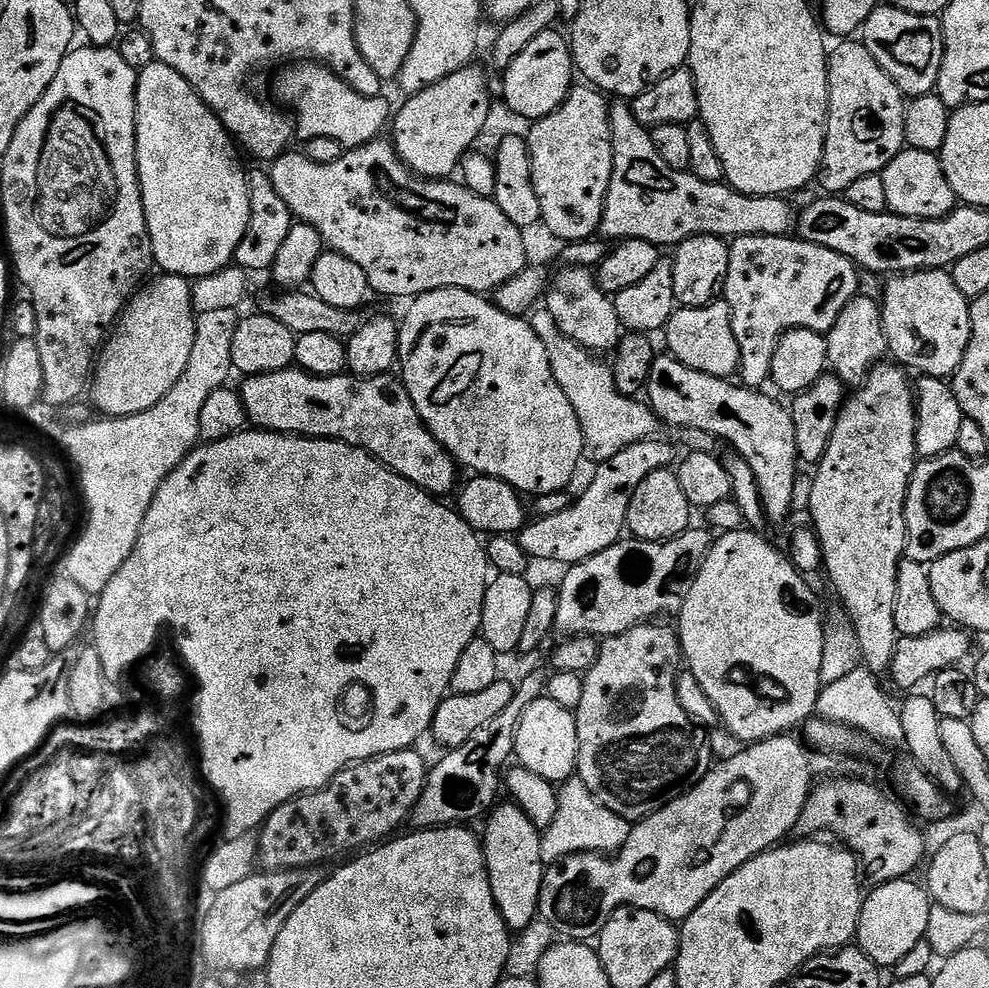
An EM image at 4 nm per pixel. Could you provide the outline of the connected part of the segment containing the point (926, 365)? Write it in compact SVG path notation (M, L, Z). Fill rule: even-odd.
M948 270L900 274L889 280L884 284L880 313L891 359L920 376L951 378L966 354L966 346L970 346L970 301L964 297L962 290L958 290L958 286L954 286L954 278Z

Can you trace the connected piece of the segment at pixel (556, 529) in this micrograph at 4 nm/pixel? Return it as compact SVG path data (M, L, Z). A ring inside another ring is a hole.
M653 438L628 446L621 453L616 454L614 458L601 463L595 469L597 472L593 474L588 489L577 500L576 498L573 499L566 510L562 510L561 513L553 514L550 517L542 516L533 519L533 524L532 521L525 523L524 529L518 533L518 539L525 554L533 561L553 560L556 564L571 566L582 563L592 555L596 555L600 551L606 550L607 547L620 542L626 532L628 507L630 506L630 498L634 498L634 490L638 490L638 486L642 486L642 482L646 482L646 478L651 472L656 472L660 468L671 469L677 463L677 449L667 439L664 439L665 441L662 439Z

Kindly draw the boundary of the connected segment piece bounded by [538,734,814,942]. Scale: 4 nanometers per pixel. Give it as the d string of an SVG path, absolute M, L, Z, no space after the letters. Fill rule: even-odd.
M785 734L783 736L775 736L770 740L761 740L757 744L749 745L743 750L740 750L744 752L730 757L725 764L717 763L706 774L706 778L702 778L702 782L694 785L689 792L682 794L677 800L670 802L662 810L658 810L653 816L647 816L645 820L639 821L629 831L626 842L620 847L619 852L615 853L611 858L605 858L603 855L595 852L579 852L573 856L567 856L565 860L556 861L544 873L542 890L540 891L539 919L544 922L554 922L555 935L568 942L595 941L599 937L600 931L606 926L608 919L614 914L616 908L641 908L642 910L650 910L659 916L665 916L667 920L673 922L684 921L690 913L698 910L698 906L702 906L702 902L722 881L730 878L730 874L734 874L734 870L738 870L754 857L767 852L769 848L777 847L781 841L793 835L798 818L808 801L808 795L812 793L814 787L811 760L813 757L810 755L809 749L797 737L797 741L794 737L795 735Z

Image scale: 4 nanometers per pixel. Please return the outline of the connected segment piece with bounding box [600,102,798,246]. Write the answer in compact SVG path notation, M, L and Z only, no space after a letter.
M613 103L608 113L612 131L612 177L600 232L609 241L641 240L657 246L675 246L695 236L718 236L731 242L747 236L790 236L797 231L798 212L792 209L791 199L744 196L732 191L727 183L702 182L691 171L670 170L654 146L651 131L638 122L631 103Z

